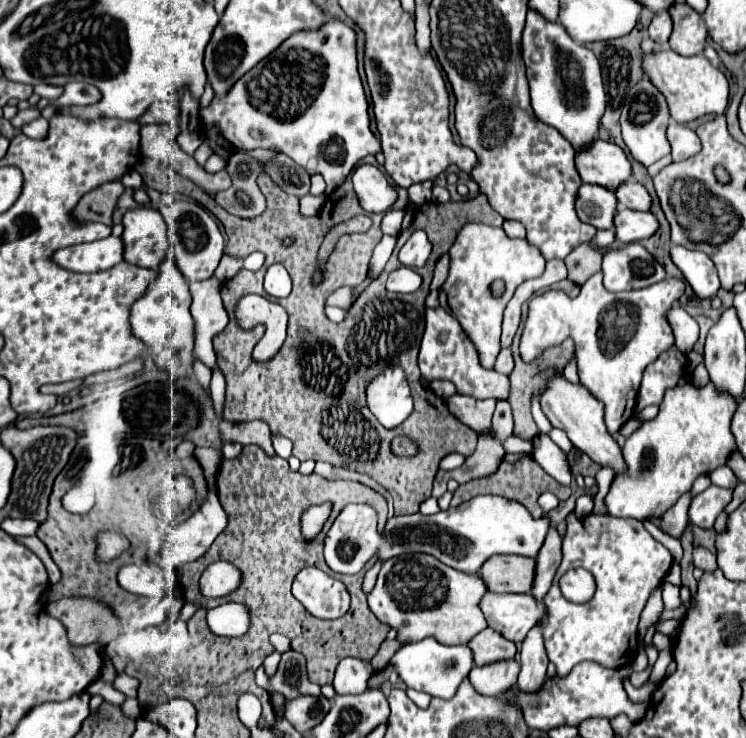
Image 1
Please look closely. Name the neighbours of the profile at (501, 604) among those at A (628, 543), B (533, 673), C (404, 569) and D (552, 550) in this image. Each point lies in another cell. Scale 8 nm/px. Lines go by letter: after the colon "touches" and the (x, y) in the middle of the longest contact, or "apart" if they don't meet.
A: touches (546, 611)
B: touches (530, 629)
C: touches (481, 610)
D: touches (535, 598)

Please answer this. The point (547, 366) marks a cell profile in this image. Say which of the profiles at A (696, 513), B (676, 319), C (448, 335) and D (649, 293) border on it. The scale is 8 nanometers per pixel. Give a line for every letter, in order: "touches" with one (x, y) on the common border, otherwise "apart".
A: apart
B: apart
C: touches (510, 387)
D: touches (552, 345)

